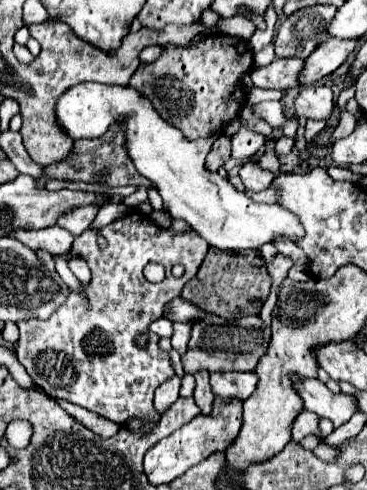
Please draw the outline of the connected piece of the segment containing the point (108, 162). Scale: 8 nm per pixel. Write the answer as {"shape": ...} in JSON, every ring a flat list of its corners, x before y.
{"shape":[[111,125,107,129,107,133,101,137,101,145,99,145,99,139,81,139,81,141,75,141,73,145,73,151,59,163,53,163,49,167,43,169,43,177,37,179,37,185,39,187,45,187,45,183,49,179,63,179,63,181,85,181,85,183,93,183,93,181,99,181,105,183,107,187,121,187,121,185,143,185,143,187,155,187,149,179,137,175,135,171,135,165,131,161,131,157,127,155,127,147,125,147,125,129,123,127,117,127]]}

